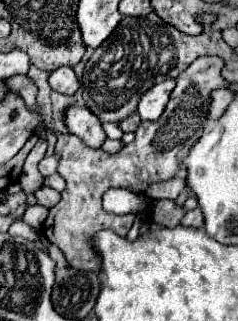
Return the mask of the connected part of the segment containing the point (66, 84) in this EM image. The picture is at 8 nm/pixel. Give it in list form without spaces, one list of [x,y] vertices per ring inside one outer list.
[[[60,67],[60,69],[52,71],[48,83],[50,83],[50,87],[54,91],[64,93],[64,95],[74,95],[78,91],[78,87],[80,87],[78,77],[76,77],[76,73],[70,67]]]

